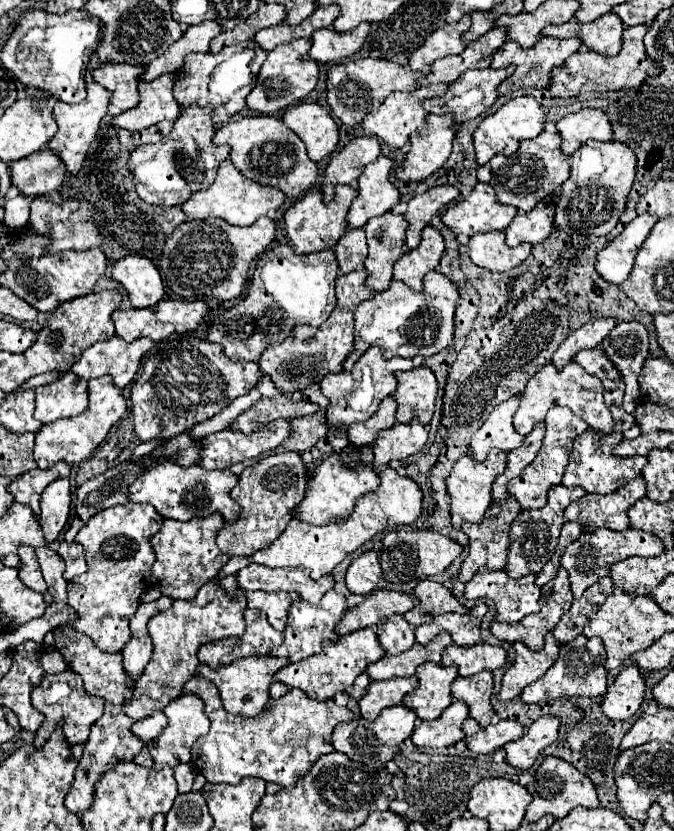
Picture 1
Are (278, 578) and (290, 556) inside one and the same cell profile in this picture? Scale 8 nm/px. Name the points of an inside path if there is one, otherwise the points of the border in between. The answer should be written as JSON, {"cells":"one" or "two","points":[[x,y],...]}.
{"cells":"two","points":[[252,562],[272,568],[299,568],[308,572],[311,579],[316,580],[320,579],[323,575],[331,574]]}

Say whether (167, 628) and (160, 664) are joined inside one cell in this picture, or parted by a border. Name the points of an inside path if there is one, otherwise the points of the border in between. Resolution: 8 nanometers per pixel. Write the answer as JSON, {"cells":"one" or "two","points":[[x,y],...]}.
{"cells":"one","points":[[170,646]]}

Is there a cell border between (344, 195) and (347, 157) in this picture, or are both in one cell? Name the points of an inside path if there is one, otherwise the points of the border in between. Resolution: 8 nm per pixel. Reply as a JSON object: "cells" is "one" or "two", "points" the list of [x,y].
{"cells":"two","points":[[318,188],[323,190],[324,200],[331,202],[332,198],[334,198],[334,188],[337,185],[352,186],[352,184],[357,184]]}

